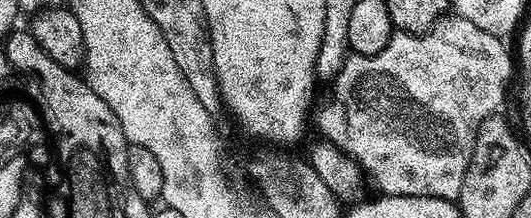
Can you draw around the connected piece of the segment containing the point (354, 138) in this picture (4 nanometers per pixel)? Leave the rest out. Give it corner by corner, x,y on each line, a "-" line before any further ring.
460,17
453,19
451,26
439,25
429,34
403,34
396,32
388,40
388,48
384,52
376,52
376,56
364,56
363,54
351,53
346,63
340,68
340,72
332,80
334,86
334,102
342,113
342,119
334,126
333,137
343,152
350,155
364,171
365,177
370,178
379,186
383,195
395,194
396,196
426,196
428,198
445,198
457,200
460,196
460,188
464,184
464,176
470,167
470,161
474,155
474,145
478,129
482,122
495,117
506,98
506,85
510,82
510,73
514,66
510,63
510,54
506,51
507,44
501,37
490,35
481,31
476,25

